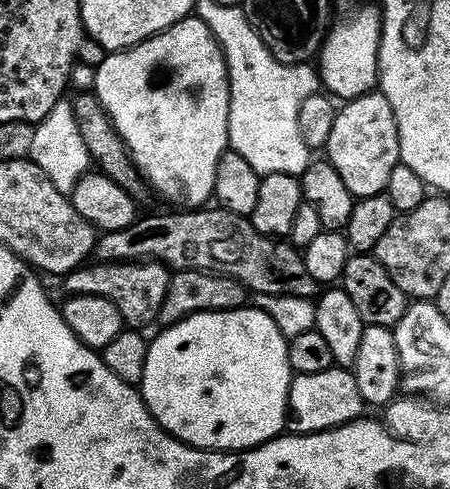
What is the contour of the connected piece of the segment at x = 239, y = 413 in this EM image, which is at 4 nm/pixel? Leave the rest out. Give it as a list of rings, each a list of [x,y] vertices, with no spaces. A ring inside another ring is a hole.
[[[245,304],[236,310],[207,310],[201,314],[191,314],[189,318],[183,318],[181,322],[176,322],[173,326],[164,326],[161,331],[156,339],[153,337],[148,343],[146,372],[142,372],[142,380],[138,387],[140,395],[144,398],[144,403],[148,406],[148,410],[154,416],[154,420],[159,424],[161,430],[165,430],[180,442],[185,442],[188,446],[199,450],[227,450],[231,452],[260,446],[277,437],[285,429],[288,389],[294,375],[288,363],[288,339],[282,336],[282,332],[278,332],[278,324],[274,324],[274,320],[270,320],[270,316],[266,316],[266,312],[257,310],[252,304]]]

